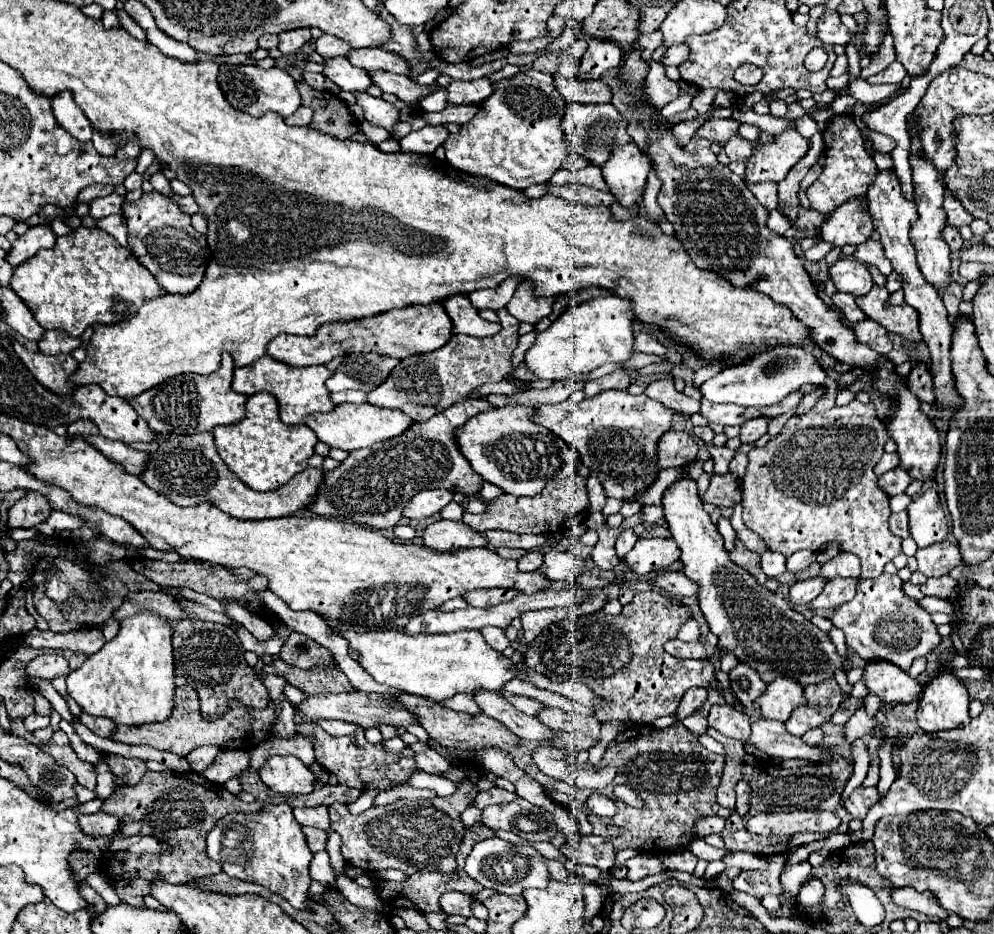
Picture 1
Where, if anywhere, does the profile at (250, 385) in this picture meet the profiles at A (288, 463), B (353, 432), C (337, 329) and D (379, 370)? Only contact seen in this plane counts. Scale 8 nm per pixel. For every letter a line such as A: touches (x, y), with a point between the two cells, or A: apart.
A: touches (277, 406)
B: touches (319, 412)
C: touches (291, 365)
D: touches (325, 383)

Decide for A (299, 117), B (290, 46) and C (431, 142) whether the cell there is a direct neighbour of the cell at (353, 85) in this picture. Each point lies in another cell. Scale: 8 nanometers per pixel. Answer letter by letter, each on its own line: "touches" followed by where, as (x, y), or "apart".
A: apart
B: apart
C: apart

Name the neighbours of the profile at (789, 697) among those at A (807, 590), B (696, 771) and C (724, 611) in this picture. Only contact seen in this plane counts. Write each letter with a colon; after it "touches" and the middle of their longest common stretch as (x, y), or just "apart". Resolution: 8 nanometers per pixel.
A: apart
B: apart
C: touches (788, 677)

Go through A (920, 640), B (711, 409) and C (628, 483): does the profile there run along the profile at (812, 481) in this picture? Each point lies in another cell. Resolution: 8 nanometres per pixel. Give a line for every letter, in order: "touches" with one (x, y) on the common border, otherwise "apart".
A: touches (871, 577)
B: apart
C: apart

